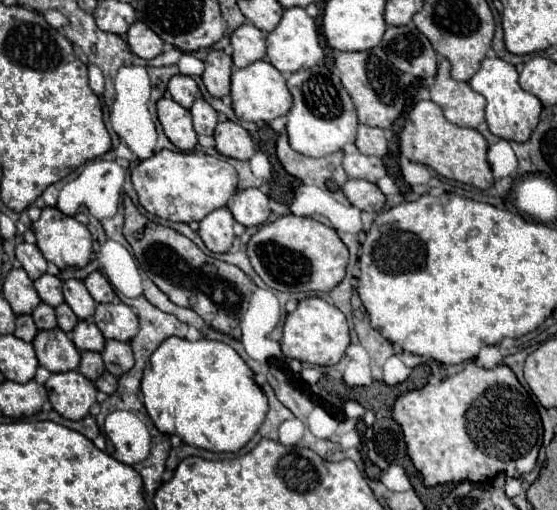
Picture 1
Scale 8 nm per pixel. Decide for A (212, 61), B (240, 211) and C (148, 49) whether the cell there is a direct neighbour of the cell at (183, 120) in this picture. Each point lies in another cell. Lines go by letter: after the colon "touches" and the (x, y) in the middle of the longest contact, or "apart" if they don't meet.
A: apart
B: apart
C: apart

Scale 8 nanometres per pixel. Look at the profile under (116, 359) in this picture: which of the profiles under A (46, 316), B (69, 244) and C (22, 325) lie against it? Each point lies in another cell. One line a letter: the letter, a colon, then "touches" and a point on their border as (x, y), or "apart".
A: apart
B: apart
C: apart

